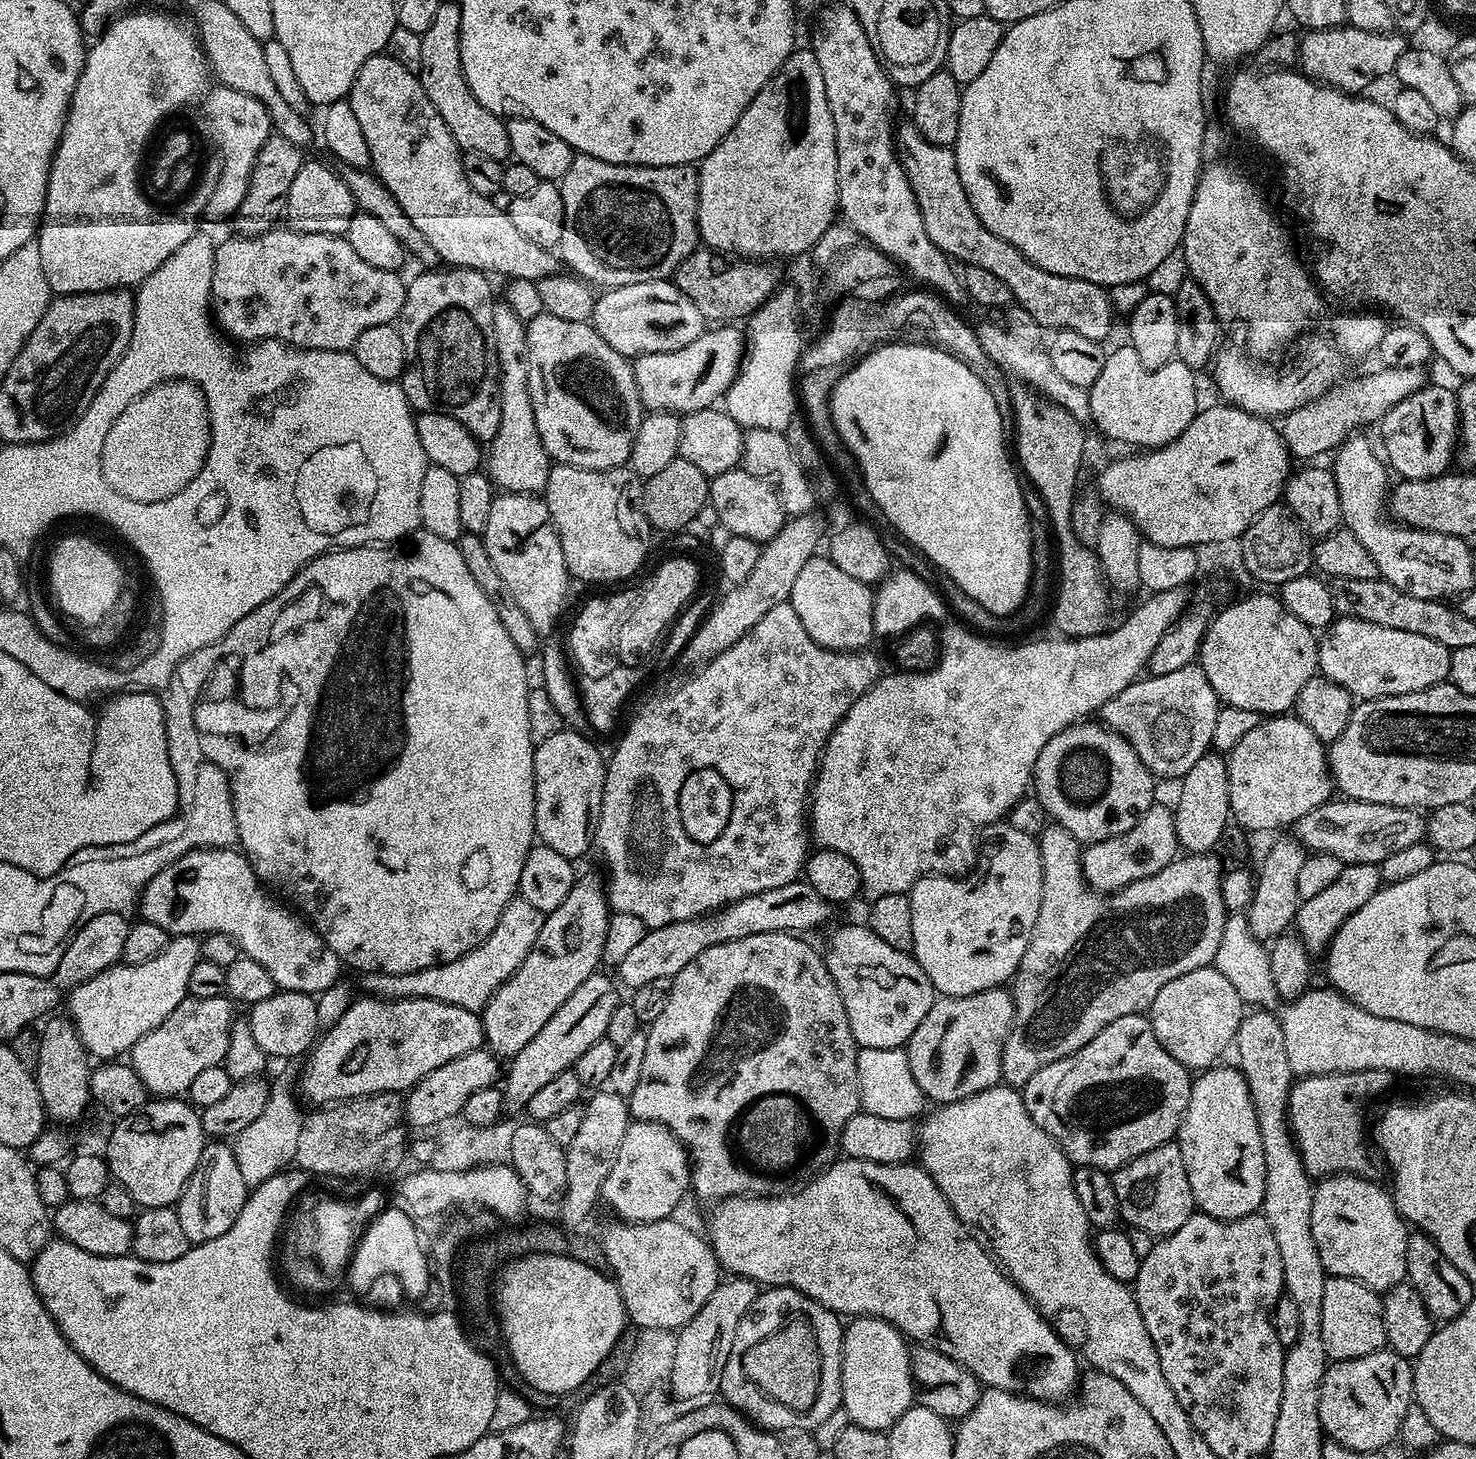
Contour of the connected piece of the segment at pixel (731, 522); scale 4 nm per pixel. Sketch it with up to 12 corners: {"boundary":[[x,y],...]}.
{"boundary":[[740,466],[711,477],[733,536],[767,542],[786,517],[771,484]]}

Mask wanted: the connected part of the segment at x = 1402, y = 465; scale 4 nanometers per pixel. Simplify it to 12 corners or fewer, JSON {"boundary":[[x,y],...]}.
{"boundary":[[1435,382],[1379,422],[1386,464],[1425,480],[1453,467],[1456,393]]}

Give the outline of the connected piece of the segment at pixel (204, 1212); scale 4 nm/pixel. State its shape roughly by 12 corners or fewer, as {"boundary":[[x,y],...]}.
{"boundary":[[205,1143],[175,1205],[192,1244],[226,1234],[249,1191],[232,1144]]}

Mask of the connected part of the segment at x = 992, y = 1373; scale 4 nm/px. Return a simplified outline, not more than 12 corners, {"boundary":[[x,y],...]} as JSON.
{"boundary":[[919,1163],[732,1196],[725,1273],[1033,1400],[1077,1353]]}

